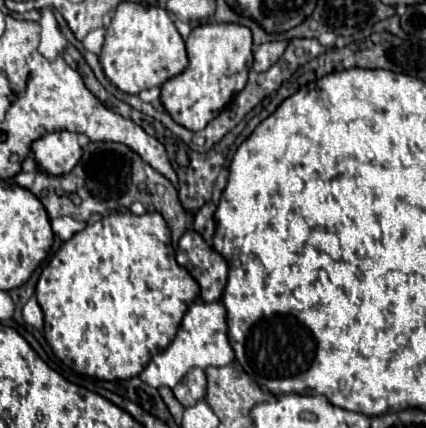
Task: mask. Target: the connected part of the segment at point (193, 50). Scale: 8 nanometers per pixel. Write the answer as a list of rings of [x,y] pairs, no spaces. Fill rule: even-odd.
[[[202,23],[186,39],[188,67],[162,85],[162,103],[172,119],[190,131],[200,131],[244,89],[252,65],[252,31],[240,23]]]

